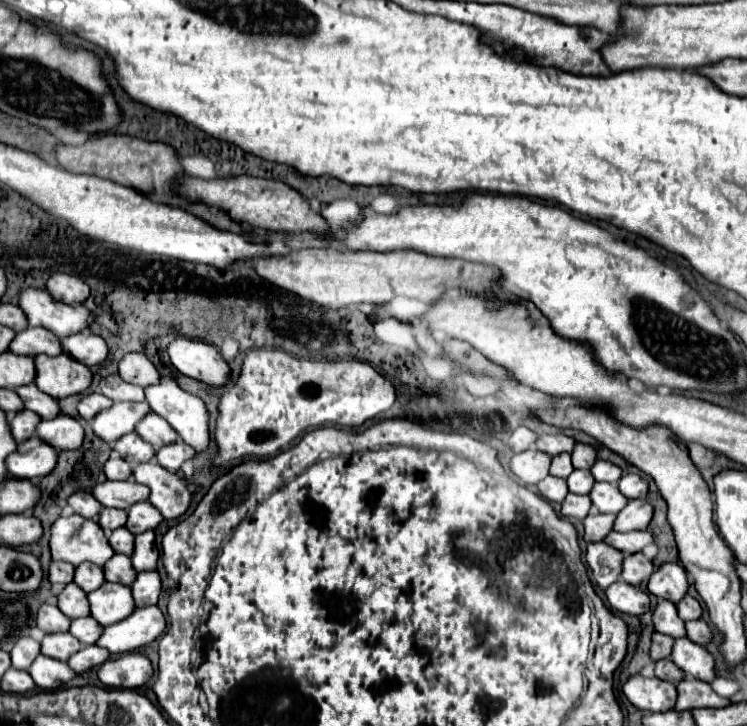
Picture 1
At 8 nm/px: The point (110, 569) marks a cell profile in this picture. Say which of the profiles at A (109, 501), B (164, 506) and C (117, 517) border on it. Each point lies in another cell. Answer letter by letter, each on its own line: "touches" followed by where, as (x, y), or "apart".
A: apart
B: apart
C: apart

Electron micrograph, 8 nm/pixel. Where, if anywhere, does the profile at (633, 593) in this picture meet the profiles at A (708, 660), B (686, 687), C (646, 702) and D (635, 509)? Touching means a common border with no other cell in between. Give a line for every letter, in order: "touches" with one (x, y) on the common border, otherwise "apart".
A: apart
B: apart
C: apart
D: apart

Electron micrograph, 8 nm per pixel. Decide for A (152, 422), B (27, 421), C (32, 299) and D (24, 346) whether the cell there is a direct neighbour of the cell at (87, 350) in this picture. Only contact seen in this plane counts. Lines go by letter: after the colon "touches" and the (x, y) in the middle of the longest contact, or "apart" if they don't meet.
A: apart
B: apart
C: touches (74, 333)
D: touches (61, 345)

